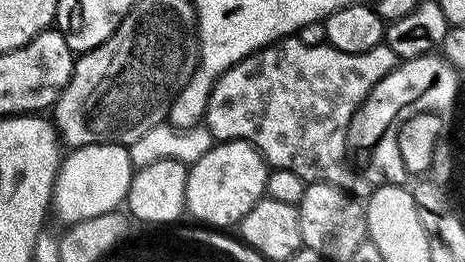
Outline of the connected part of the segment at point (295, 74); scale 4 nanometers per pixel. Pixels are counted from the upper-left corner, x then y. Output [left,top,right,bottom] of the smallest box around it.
[205,38,397,202]

